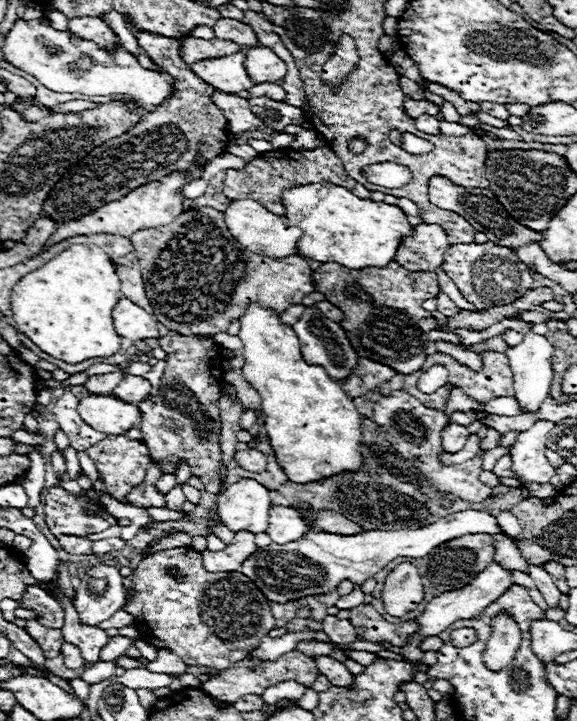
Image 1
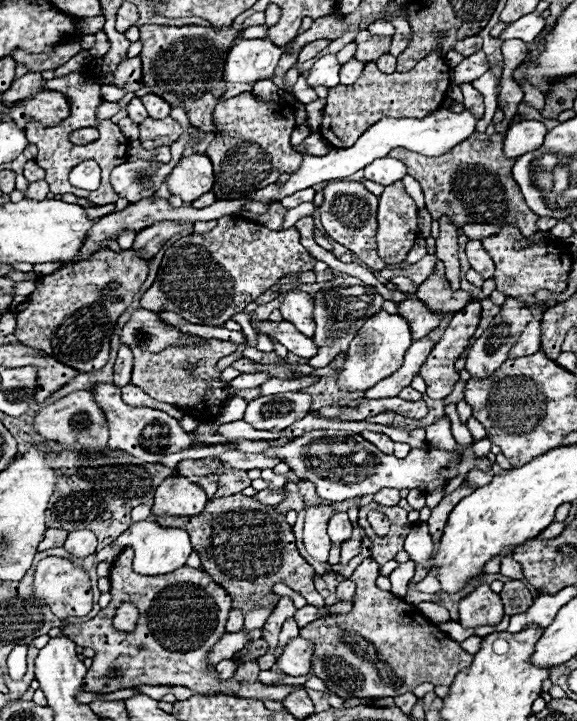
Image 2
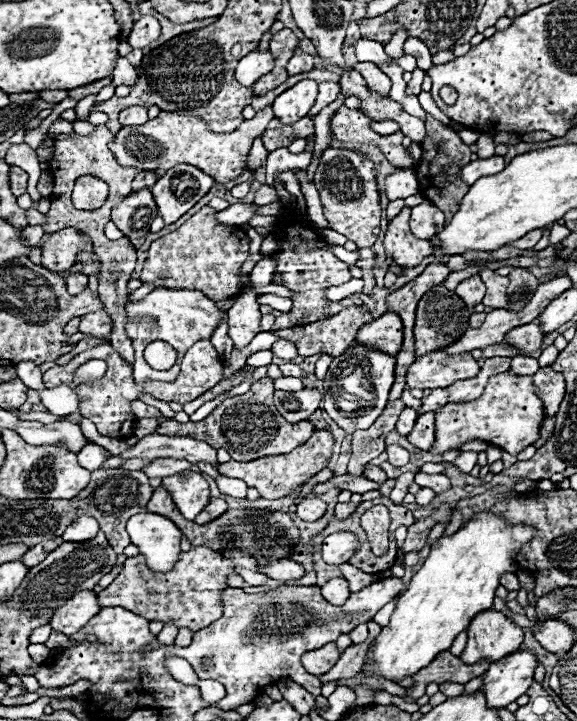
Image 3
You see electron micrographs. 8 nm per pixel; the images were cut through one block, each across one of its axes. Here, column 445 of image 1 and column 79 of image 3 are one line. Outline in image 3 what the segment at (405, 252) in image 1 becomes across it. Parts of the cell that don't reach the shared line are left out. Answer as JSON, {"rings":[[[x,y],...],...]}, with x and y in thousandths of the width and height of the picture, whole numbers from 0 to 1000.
{"rings":[[[111,316],[73,336],[73,369],[87,377],[111,377],[132,366],[139,350],[159,350],[159,333],[132,316]]]}

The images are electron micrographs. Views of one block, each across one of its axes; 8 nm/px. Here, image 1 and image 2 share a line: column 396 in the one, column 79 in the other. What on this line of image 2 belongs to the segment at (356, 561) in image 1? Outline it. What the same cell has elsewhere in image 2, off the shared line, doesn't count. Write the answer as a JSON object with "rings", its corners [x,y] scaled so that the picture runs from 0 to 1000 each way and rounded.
{"rings":[[[128,735],[118,741],[111,760],[135,774],[156,771],[159,766],[166,766],[166,743],[156,735]]]}

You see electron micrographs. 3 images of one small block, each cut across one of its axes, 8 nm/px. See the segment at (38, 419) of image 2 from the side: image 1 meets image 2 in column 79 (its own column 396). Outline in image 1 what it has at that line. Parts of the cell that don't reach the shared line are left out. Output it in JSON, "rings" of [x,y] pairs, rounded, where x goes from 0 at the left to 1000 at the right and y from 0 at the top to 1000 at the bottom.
{"rings":[[[686,541],[672,549],[662,549],[655,558],[648,558],[645,571],[648,571],[648,585],[662,591],[666,607],[683,619],[686,627],[693,627],[704,638],[711,638],[759,682],[794,688],[808,696],[835,696],[853,688],[853,677],[839,674],[828,666],[835,655],[835,630],[801,644],[766,644],[763,596],[766,596],[766,583],[776,580],[769,571],[731,563],[718,549],[711,549],[700,541]]]}

